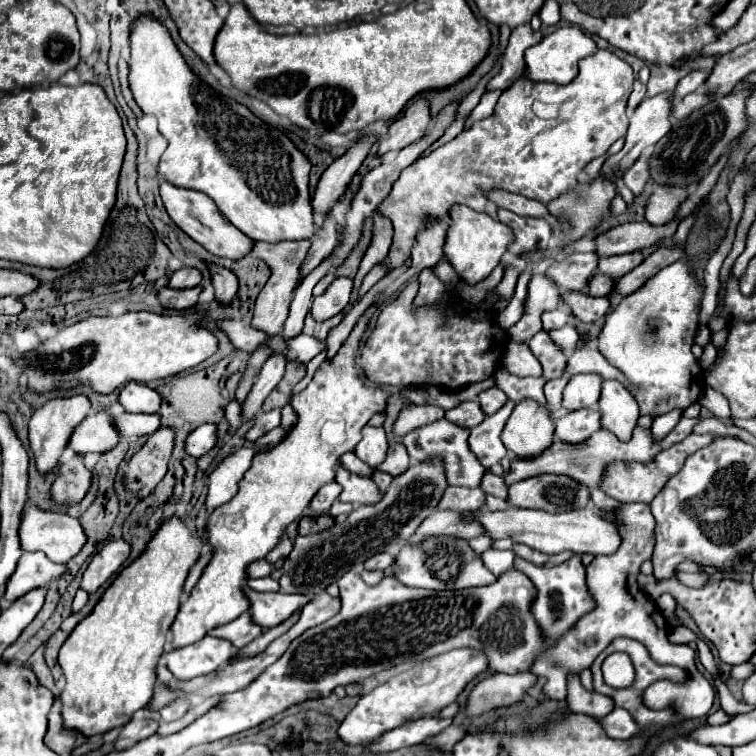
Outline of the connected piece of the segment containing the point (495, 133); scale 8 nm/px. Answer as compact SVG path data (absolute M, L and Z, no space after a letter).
M599 49L597 53L593 53L591 57L585 57L583 61L579 61L579 73L575 77L575 81L571 81L569 85L553 85L553 83L531 83L531 81L525 81L525 79L517 79L507 91L503 91L503 95L499 97L499 103L495 107L495 113L483 121L475 121L473 127L469 131L463 131L461 135L457 135L453 141L449 141L447 145L435 149L431 155L427 155L425 159L419 159L415 161L413 165L409 165L407 169L403 169L401 177L393 183L393 189L389 193L389 197L379 205L379 211L383 215L387 215L391 221L393 221L393 227L395 227L395 233L393 233L393 247L389 251L389 257L385 261L391 263L391 267L399 267L403 265L409 255L411 255L411 243L415 239L415 231L419 229L419 225L423 227L427 217L443 217L443 219L449 219L449 209L455 205L455 203L463 203L463 205L469 205L471 209L475 211L485 211L485 205L487 205L487 197L485 197L485 189L505 189L505 191L513 191L513 193L519 193L523 197L529 197L529 199L535 199L535 201L541 201L541 203L549 203L551 199L555 199L557 195L561 195L563 191L567 189L573 189L575 183L577 183L577 175L581 173L581 169L595 157L603 155L611 143L615 143L619 137L623 137L627 133L627 115L625 115L625 105L627 105L627 97L631 95L631 89L633 89L633 81L631 81L631 73L633 69L623 61L619 59L613 51L607 51L607 49Z

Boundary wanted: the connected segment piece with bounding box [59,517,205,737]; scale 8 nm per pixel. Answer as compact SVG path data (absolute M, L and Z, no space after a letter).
M171 517L163 523L163 527L159 527L155 537L147 545L145 553L119 573L119 577L105 591L93 613L73 629L73 633L59 651L59 665L65 675L65 689L59 695L65 729L79 731L85 737L97 737L111 729L123 727L131 721L135 711L147 707L147 701L151 701L151 693L157 679L157 659L163 653L171 621L179 611L179 597L183 593L185 577L191 565L197 561L203 545L203 531L193 535L193 531L181 519Z

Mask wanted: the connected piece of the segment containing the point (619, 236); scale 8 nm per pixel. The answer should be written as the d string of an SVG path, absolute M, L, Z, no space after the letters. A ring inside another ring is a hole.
M647 221L625 223L625 225L609 229L607 233L597 235L595 239L597 253L603 257L603 255L621 255L621 253L641 251L645 247L653 247L661 239L671 241L675 229L677 229L677 221L671 221L663 227L651 225Z

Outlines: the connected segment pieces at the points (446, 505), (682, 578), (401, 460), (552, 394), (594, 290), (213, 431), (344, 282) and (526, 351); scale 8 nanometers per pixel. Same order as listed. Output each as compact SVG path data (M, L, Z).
M447 487L437 509L439 511L445 511L445 509L451 509L451 511L473 511L473 509L479 509L481 505L485 503L485 493L475 487L475 489L469 489L469 487Z
M675 569L675 579L679 579L679 583L683 583L687 587L703 587L707 583L707 575L703 575L703 573L685 573L685 571L677 571L677 569Z
M391 443L389 445L389 453L387 453L387 459L381 465L377 465L379 471L389 473L391 477L397 477L407 467L409 467L409 455L407 455L407 449L405 449L403 443Z
M561 375L557 379L551 379L547 381L545 385L545 397L547 397L547 403L551 407L559 407L561 405L561 397L563 397L563 389L567 385L567 381L571 379L571 375Z
M597 273L591 281L589 281L589 291L593 297L607 297L611 295L615 289L615 279L613 277L607 277L603 273Z
M201 425L187 437L187 453L193 457L201 457L209 453L217 443L217 425Z
M335 277L335 281L325 289L325 293L315 297L311 307L313 317L317 321L325 321L337 315L349 303L351 287L353 287L353 281L349 277Z
M509 341L503 353L503 367L517 377L541 377L541 363L531 353L527 343Z

